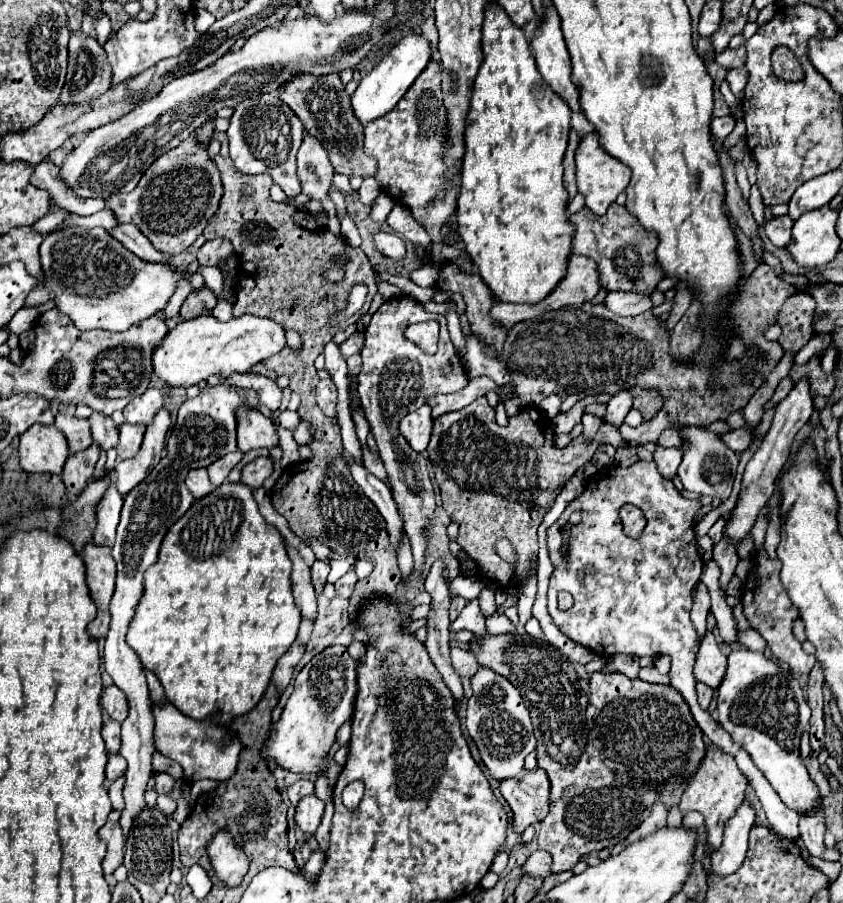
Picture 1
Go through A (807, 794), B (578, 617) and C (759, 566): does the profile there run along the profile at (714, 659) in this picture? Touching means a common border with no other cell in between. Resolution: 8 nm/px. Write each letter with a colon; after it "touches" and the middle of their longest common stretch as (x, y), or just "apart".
A: touches (724, 673)
B: touches (694, 661)
C: apart

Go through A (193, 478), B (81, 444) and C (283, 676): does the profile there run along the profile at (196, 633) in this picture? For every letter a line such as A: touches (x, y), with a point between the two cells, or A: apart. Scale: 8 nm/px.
A: touches (206, 494)
B: apart
C: touches (278, 660)

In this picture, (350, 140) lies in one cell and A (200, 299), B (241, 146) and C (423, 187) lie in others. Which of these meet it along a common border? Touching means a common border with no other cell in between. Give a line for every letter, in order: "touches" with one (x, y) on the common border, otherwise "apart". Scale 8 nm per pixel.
A: apart
B: touches (293, 111)
C: touches (367, 153)

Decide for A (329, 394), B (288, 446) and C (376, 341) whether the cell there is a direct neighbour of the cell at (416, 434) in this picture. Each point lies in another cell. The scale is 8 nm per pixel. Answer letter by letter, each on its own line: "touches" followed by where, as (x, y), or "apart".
A: apart
B: apart
C: touches (404, 434)

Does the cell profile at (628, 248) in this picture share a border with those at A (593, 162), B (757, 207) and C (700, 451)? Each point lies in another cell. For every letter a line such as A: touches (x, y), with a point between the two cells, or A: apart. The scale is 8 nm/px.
A: touches (595, 213)
B: apart
C: apart

